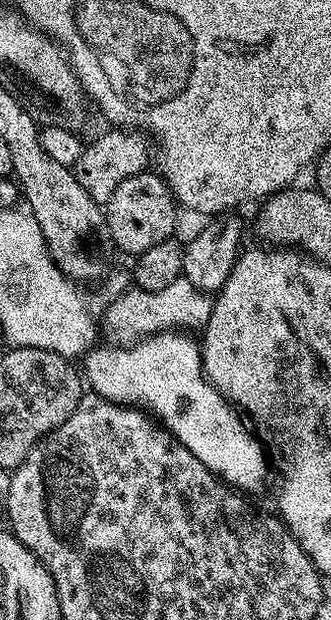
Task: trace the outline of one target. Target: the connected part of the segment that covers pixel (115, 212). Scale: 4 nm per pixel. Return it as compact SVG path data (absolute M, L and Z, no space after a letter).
M145 172L130 176L130 180L122 180L122 184L114 188L114 196L110 196L110 200L103 207L111 245L115 249L117 246L118 249L125 250L131 256L138 256L146 252L146 248L162 244L162 240L177 233L176 210L178 211L176 197L159 173Z

